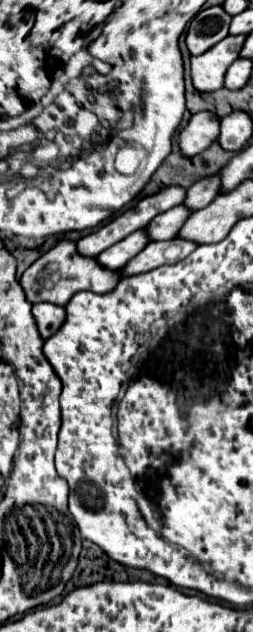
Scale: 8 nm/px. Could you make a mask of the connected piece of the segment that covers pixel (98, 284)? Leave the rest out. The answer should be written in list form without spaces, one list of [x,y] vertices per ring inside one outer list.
[[[62,240],[56,244],[50,252],[40,256],[20,278],[20,284],[24,288],[26,300],[36,304],[36,302],[52,302],[66,306],[68,300],[82,290],[90,290],[96,294],[106,294],[116,288],[116,284],[122,278],[122,270],[108,270],[104,268],[96,258],[90,256],[80,256],[76,252],[76,242],[72,240]]]

